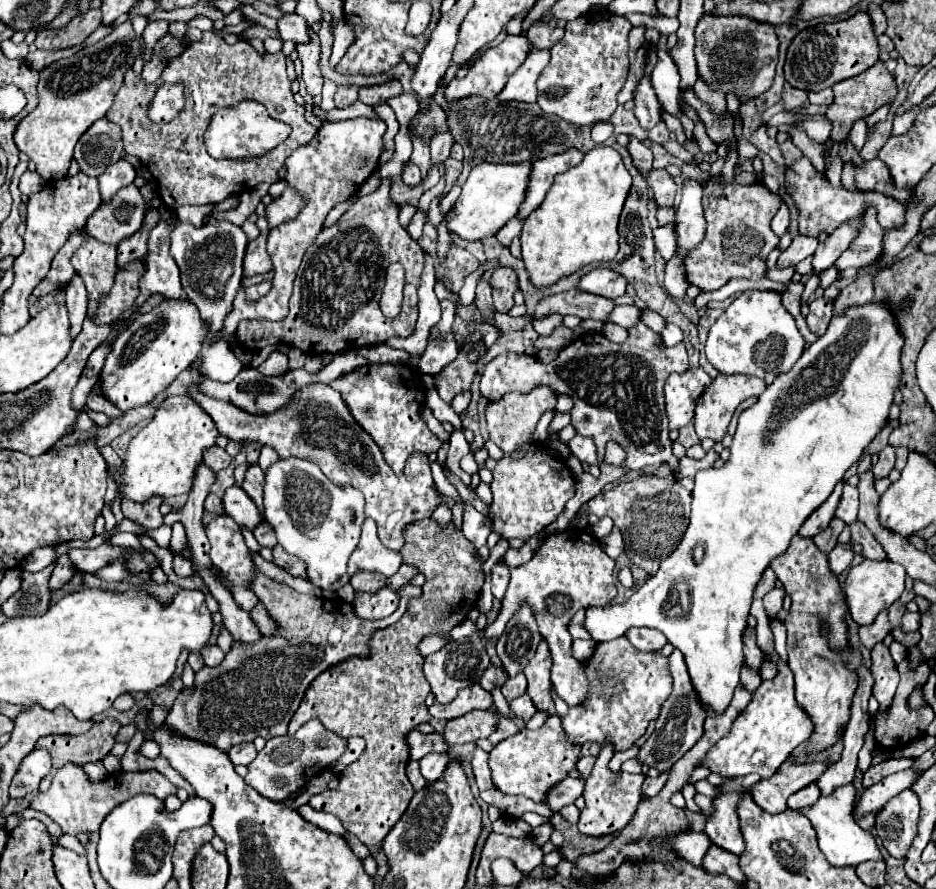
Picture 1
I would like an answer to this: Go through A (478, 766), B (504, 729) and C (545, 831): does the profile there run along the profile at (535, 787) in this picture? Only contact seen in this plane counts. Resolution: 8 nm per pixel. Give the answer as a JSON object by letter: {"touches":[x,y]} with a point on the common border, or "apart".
{"A":{"touches":[489,769]},"B":{"touches":[508,736]},"C":"apart"}

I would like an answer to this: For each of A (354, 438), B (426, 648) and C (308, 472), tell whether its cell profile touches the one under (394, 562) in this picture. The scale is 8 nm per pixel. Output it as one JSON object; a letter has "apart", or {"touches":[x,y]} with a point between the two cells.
{"A":{"touches":[378,536]},"B":"apart","C":{"touches":[354,550]}}

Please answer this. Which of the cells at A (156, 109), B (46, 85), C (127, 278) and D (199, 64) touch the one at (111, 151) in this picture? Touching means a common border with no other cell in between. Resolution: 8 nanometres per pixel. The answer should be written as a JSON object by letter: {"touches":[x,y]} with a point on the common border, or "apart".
{"A":"apart","B":{"touches":[82,134]},"C":"apart","D":{"touches":[120,132]}}

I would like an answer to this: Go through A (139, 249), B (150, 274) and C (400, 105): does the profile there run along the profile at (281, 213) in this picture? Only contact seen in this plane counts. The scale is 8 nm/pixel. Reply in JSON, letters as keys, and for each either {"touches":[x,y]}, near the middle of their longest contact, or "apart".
{"A":"apart","B":"apart","C":"apart"}

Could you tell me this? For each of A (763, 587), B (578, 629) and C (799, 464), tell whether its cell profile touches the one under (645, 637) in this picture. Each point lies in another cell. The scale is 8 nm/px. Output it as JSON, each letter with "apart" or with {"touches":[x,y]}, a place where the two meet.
{"A":"apart","B":"apart","C":{"touches":[649,628]}}

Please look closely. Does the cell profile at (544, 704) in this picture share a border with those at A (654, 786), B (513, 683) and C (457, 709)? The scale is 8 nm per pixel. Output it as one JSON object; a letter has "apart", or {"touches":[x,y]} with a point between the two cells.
{"A":"apart","B":{"touches":[526,681]},"C":"apart"}

